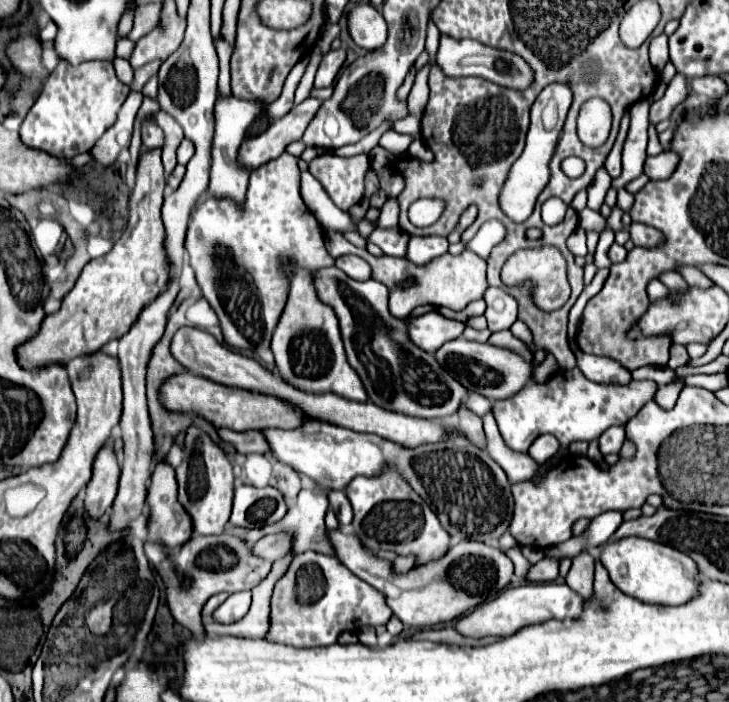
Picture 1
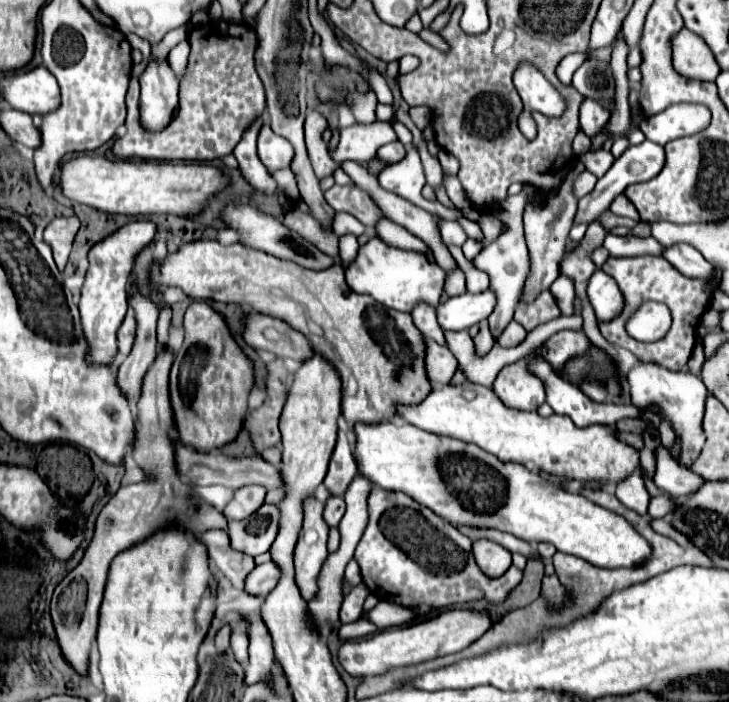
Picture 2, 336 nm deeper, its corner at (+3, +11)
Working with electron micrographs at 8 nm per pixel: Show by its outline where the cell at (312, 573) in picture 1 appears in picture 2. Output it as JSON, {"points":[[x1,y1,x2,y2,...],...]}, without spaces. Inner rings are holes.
{"points":[[310,497,304,505,304,519,302,519,302,533,298,535,298,545,294,547,294,567,298,581,298,589,306,601,314,599,318,593,318,573,322,569,324,559,328,557,326,539,328,539,328,525,322,517,324,503,316,497]]}

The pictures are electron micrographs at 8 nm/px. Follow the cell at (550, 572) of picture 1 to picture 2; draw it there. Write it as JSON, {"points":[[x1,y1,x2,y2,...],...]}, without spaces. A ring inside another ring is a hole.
{"points":[[374,487,368,497,368,515,368,527,356,547,354,561,360,565,370,593,380,601,402,607,428,605,434,611,480,599,500,605,522,581,522,571,514,565,498,579,486,577,474,561,472,539,404,493]]}

